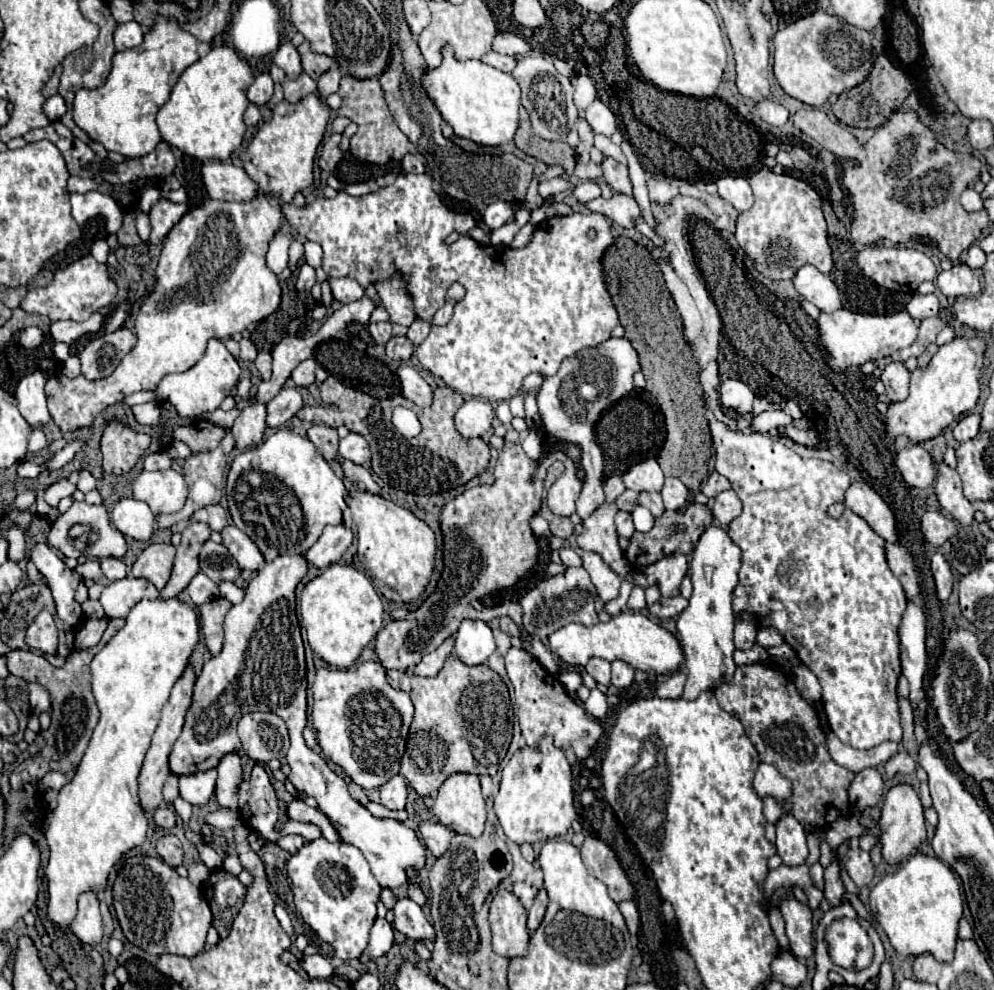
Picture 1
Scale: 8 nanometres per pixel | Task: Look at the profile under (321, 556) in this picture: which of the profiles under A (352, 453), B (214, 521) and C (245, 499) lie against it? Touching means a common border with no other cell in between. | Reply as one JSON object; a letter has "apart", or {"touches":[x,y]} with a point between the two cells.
{"A":"apart","B":"apart","C":{"touches":[322,533]}}

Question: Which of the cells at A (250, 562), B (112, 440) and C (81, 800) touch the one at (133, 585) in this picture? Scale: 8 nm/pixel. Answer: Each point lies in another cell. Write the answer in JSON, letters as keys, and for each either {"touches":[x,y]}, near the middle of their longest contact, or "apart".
{"A":"apart","B":"apart","C":{"touches":[139,602]}}

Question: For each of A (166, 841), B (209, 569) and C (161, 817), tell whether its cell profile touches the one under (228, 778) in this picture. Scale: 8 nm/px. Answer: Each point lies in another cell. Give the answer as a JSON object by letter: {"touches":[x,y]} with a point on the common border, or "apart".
{"A":"apart","B":"apart","C":"apart"}

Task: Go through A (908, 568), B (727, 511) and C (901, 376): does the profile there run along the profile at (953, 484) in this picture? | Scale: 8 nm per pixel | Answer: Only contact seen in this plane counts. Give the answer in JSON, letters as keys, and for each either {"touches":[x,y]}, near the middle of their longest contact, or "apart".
{"A":"apart","B":"apart","C":"apart"}

